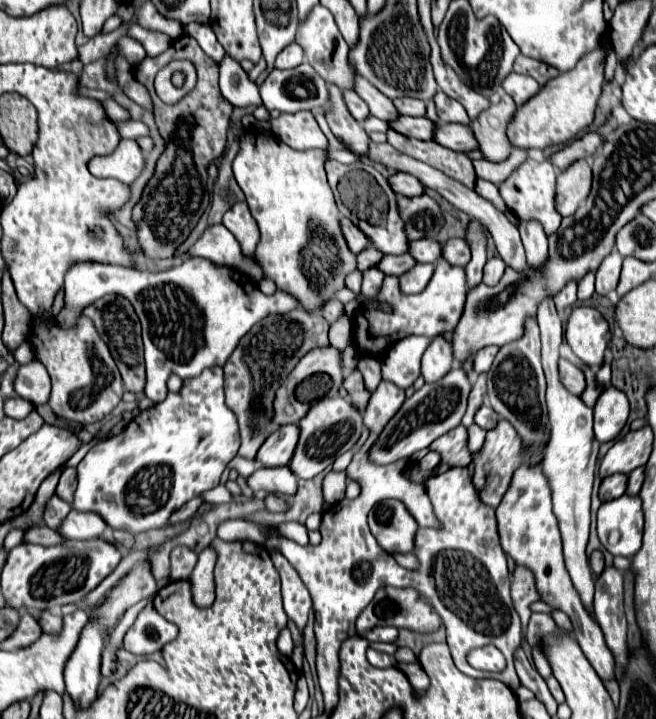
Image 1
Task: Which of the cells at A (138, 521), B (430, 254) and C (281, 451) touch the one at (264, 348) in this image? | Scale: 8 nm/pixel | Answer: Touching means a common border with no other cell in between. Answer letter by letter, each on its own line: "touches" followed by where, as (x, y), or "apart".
A: touches (231, 410)
B: apart
C: touches (265, 440)

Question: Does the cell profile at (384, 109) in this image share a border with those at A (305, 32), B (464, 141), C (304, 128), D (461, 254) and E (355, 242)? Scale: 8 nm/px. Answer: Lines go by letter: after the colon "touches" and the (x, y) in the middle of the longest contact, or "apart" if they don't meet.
A: touches (352, 77)
B: apart
C: apart
D: apart
E: apart

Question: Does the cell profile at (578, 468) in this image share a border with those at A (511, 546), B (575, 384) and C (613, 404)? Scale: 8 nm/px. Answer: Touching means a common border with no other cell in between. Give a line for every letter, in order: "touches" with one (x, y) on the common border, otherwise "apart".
A: touches (561, 544)
B: touches (562, 382)
C: touches (592, 428)

